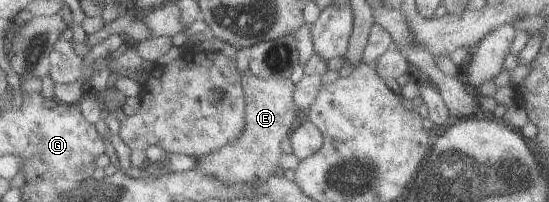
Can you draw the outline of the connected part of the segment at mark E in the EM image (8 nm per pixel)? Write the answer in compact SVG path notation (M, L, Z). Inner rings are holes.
M245 69L241 73L241 87L245 100L243 125L240 134L223 147L193 158L195 169L203 175L217 178L224 185L252 185L265 182L275 174L281 155L280 143L292 128L297 108L293 103L293 83L290 79L256 78Z

